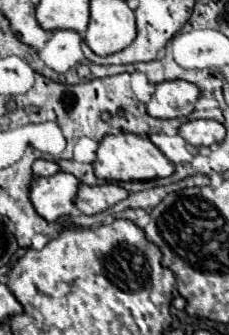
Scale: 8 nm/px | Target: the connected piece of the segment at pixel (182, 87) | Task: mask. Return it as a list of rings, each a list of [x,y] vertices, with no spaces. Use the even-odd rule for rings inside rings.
[[[163,81],[155,85],[155,93],[151,95],[145,107],[151,117],[179,119],[179,117],[187,117],[193,111],[199,97],[201,97],[201,91],[193,83]]]

